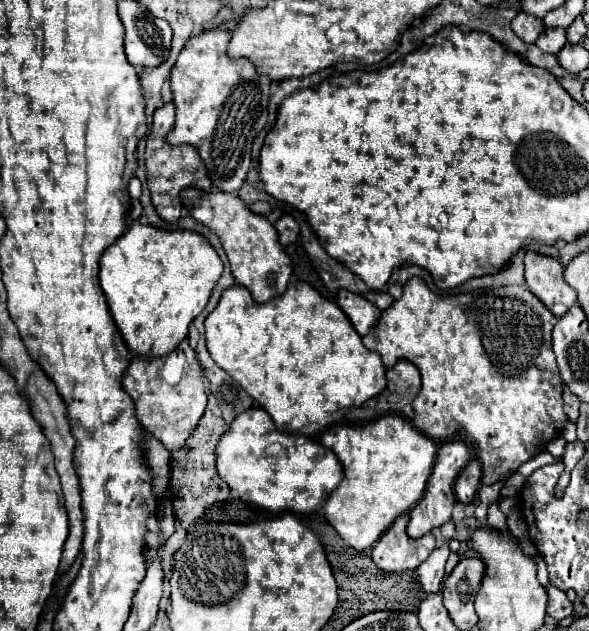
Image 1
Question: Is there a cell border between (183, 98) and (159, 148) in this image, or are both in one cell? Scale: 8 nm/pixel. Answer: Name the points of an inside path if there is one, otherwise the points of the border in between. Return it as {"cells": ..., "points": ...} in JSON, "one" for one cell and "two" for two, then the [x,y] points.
{"cells":"two","points":[[172,102],[176,109],[175,124],[173,129],[167,133],[165,141],[169,145],[174,146],[192,145],[195,147],[203,160],[207,175]]}

